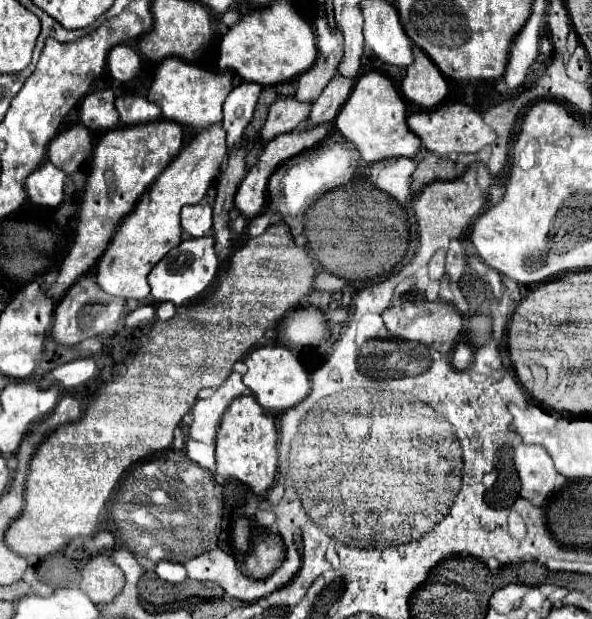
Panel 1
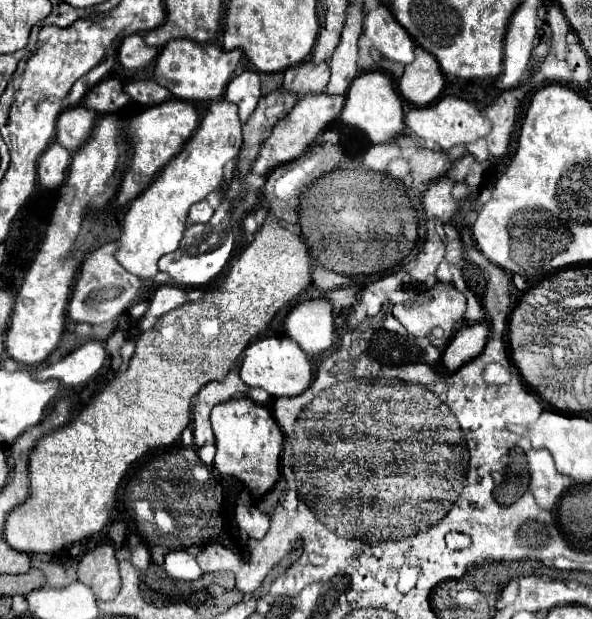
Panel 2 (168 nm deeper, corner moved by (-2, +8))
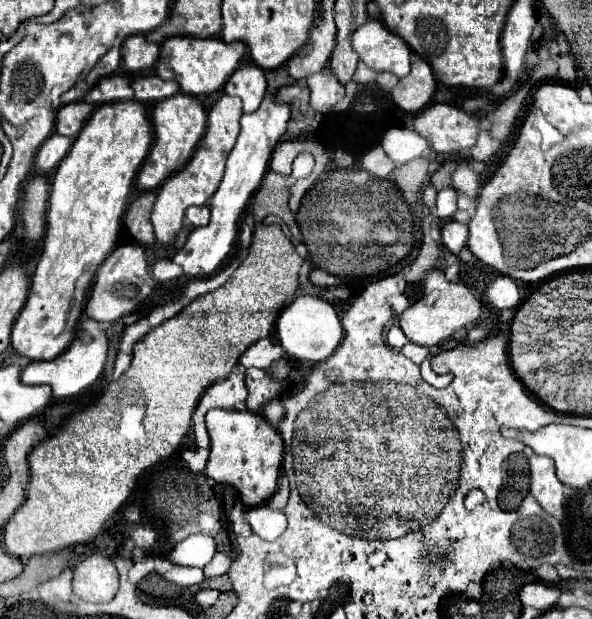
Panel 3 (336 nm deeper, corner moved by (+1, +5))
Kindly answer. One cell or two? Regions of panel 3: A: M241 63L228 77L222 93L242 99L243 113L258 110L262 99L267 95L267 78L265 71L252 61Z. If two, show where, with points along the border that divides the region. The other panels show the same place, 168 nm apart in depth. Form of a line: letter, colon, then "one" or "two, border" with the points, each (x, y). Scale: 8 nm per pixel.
A: one

